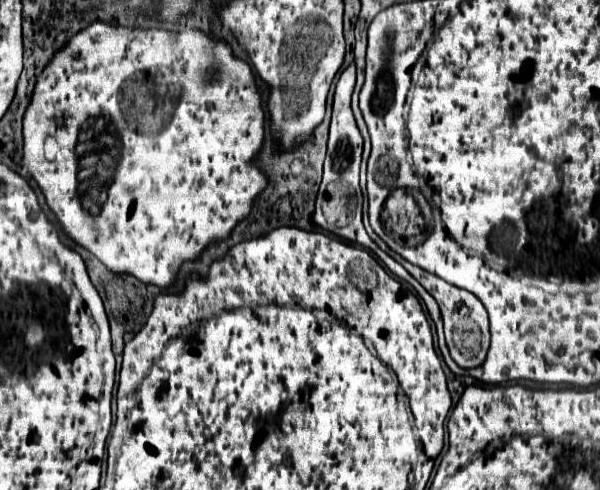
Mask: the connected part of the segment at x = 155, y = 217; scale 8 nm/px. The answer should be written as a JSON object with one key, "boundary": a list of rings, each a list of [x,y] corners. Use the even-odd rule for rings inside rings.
{"boundary":[[[94,21],[86,29],[78,31],[62,49],[54,53],[50,63],[40,73],[34,87],[34,95],[24,113],[22,137],[24,137],[24,165],[32,175],[32,179],[38,183],[38,187],[42,189],[46,203],[56,215],[62,231],[74,243],[88,249],[112,273],[128,273],[134,275],[144,285],[156,285],[160,289],[172,287],[180,267],[188,261],[198,261],[208,245],[228,239],[234,225],[238,225],[242,217],[250,215],[256,197],[268,187],[268,175],[256,163],[264,143],[264,111],[262,111],[262,93],[256,85],[254,73],[244,59],[236,59],[232,47],[224,39],[216,39],[214,35],[204,33],[202,29],[196,27],[184,27],[182,31],[166,31],[156,27],[140,29],[140,27],[122,27],[106,21]],[[140,87],[146,87],[148,93],[140,93]],[[138,97],[146,101],[144,103],[146,107],[138,107],[136,101]],[[46,137],[54,137],[58,141],[58,155],[52,161],[44,157]]]}

